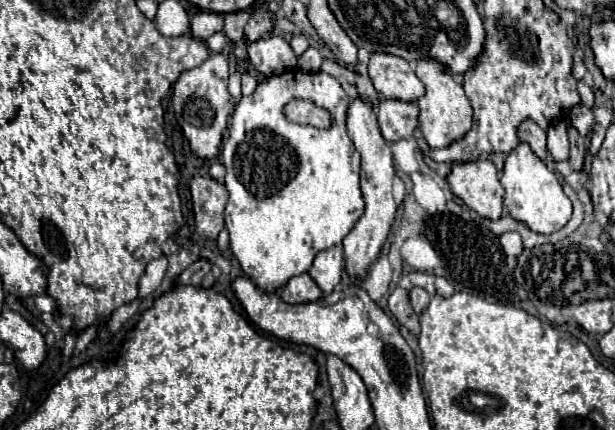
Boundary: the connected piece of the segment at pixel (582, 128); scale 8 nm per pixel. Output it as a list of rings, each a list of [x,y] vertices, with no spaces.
[[[576,105],[572,111],[570,111],[570,123],[578,129],[578,133],[582,135],[582,137],[586,137],[588,133],[590,133],[590,129],[592,129],[592,125],[594,125],[594,113],[592,113],[592,109],[590,107],[586,107],[586,105]]]

